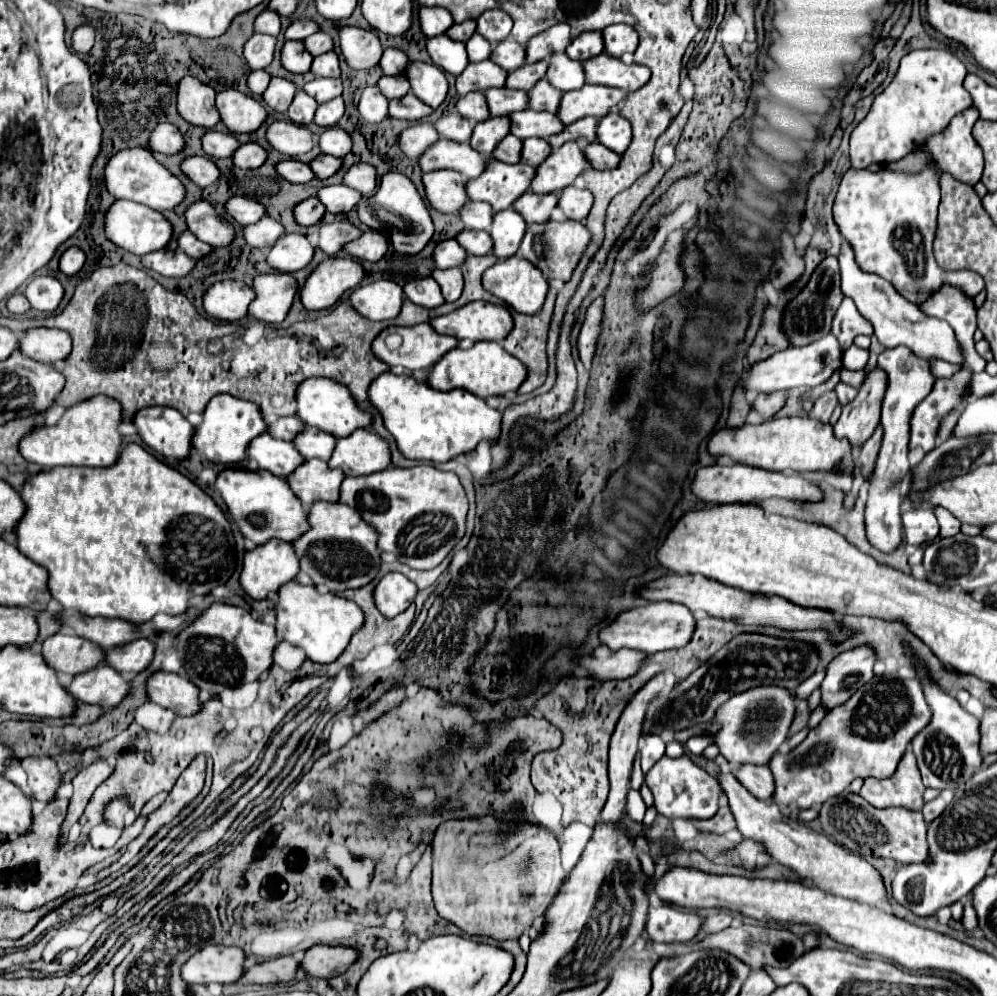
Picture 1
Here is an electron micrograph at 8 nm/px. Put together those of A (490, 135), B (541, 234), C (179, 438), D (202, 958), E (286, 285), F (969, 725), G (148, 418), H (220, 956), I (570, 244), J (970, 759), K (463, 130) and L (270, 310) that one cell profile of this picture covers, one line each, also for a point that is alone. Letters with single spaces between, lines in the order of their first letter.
A
B I
C G
D H
E L
F J
K

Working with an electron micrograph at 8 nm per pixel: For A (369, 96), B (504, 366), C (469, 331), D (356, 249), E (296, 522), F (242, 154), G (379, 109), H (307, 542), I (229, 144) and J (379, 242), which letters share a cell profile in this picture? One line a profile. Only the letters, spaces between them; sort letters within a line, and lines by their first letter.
A G
B
C
D J
E
F
H
I

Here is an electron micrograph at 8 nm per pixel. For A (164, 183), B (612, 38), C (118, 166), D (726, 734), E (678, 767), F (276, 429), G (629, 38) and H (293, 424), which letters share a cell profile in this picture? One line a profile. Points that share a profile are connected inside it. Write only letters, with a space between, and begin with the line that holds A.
A C
B G
D
E
F H

